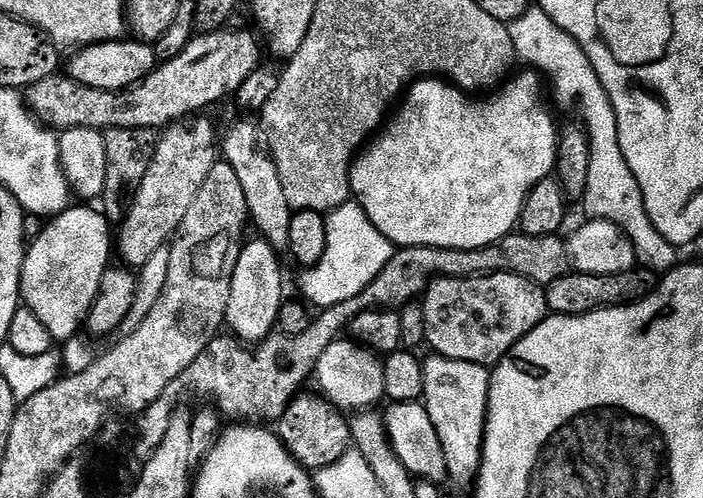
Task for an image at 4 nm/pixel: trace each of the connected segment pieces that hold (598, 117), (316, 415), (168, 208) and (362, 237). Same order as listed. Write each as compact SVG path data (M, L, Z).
M529 6L517 20L508 24L510 38L514 42L514 50L521 61L525 60L529 69L535 70L545 81L552 83L552 92L556 100L566 111L575 114L584 125L592 143L592 169L586 186L586 194L582 207L594 220L609 220L618 225L632 240L636 247L636 258L639 267L648 268L657 274L667 274L677 267L677 245L670 243L650 222L650 214L646 214L646 206L642 198L642 190L630 174L630 166L626 166L626 158L622 158L622 146L618 142L618 122L614 114L614 106L594 70L590 66L590 58L546 14L539 6Z
M297 394L288 404L288 409L282 418L275 421L274 431L284 444L284 449L315 474L321 468L330 468L338 458L342 458L353 447L352 425L349 417L339 408L335 408L330 401L319 394L304 396Z
M200 114L195 118L185 118L163 129L156 142L156 153L150 162L150 170L146 170L146 178L142 178L142 186L138 186L138 194L130 206L123 224L118 228L118 256L123 263L133 270L139 270L150 262L150 258L160 256L165 251L166 245L176 235L182 217L190 202L194 202L194 194L198 194L202 182L206 182L206 174L218 162L218 132L212 129L212 124L207 120L207 115Z
M349 202L333 208L326 216L326 254L322 254L315 266L299 273L299 295L316 310L338 306L338 302L346 302L346 298L362 294L362 290L382 274L393 251L393 243L383 236L374 222L370 222L360 204Z

